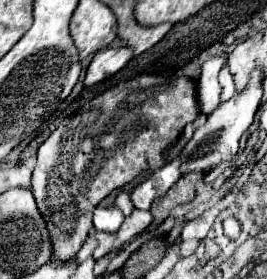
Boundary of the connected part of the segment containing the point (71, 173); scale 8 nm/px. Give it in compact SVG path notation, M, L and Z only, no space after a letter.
M138 75L84 103L72 117L64 119L56 127L56 131L40 145L38 163L32 173L32 193L36 197L38 211L50 229L50 239L54 241L50 257L52 263L66 263L76 257L92 229L94 207L110 195L110 191L132 183L144 171L160 169L166 163L162 155L164 149L178 139L184 125L194 121L196 115L198 99L190 77L164 79L156 75Z

